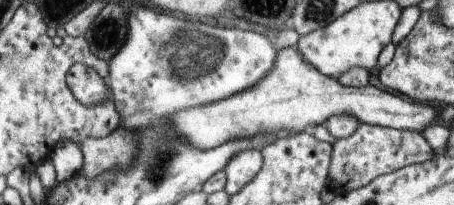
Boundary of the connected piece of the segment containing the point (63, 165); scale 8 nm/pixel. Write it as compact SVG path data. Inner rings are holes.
M66 142L55 150L55 165L59 183L70 181L81 176L86 166L86 154L82 145L76 142Z

